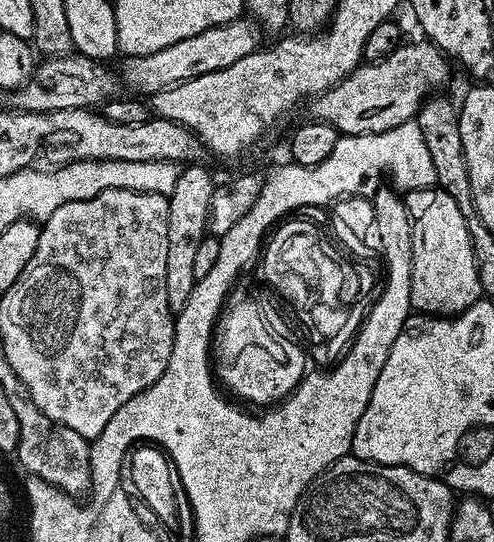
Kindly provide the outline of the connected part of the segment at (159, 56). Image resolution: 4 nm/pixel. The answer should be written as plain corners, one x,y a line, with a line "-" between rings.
238,18
203,30
199,34
191,34
179,42
171,42
171,46
163,46
163,50
155,50
142,56
125,56
124,87
126,84
127,87
134,88
137,91
134,93
137,94
145,94
141,92
152,94
184,80
199,78
199,74
211,74
211,70
223,70
223,66
231,66
239,62
239,58
257,51
259,41
256,30
258,31
252,19

